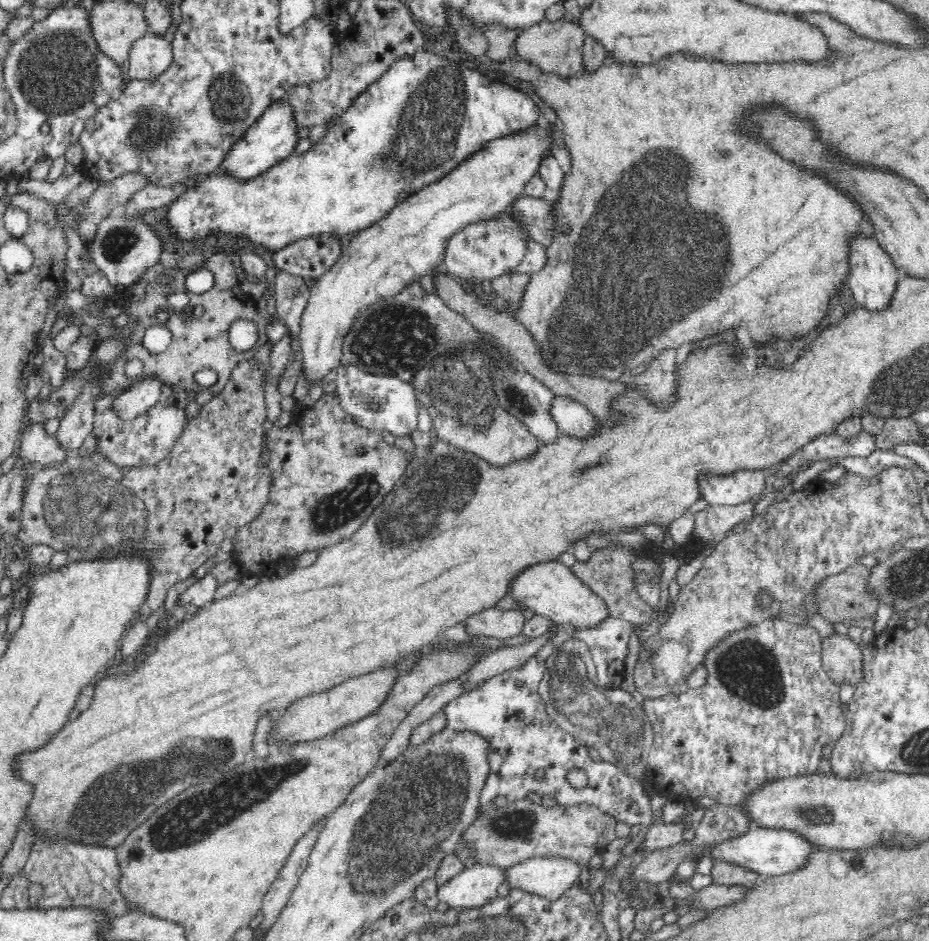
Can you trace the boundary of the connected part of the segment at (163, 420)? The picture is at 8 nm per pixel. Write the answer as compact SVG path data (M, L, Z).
M158 402L154 406L151 406L148 412L143 414L136 421L130 420L130 422L124 422L124 420L116 418L116 416L110 412L110 408L97 413L94 415L94 418L93 432L99 439L96 445L108 447L108 453L110 453L112 457L116 457L118 461L124 462L124 465L153 465L158 463L158 460L162 460L171 451L171 448L176 442L182 438L184 427L187 426L187 424L184 423L183 409L163 402Z

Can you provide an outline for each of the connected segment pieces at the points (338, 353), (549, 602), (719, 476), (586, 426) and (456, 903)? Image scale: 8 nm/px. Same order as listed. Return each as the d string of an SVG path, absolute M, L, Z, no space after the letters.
M536 128L514 137L503 137L487 143L483 150L476 152L469 160L461 162L454 170L433 184L422 187L416 194L402 202L387 218L376 222L366 230L350 237L346 252L325 274L311 281L309 299L298 321L296 338L300 344L300 377L306 390L324 388L326 378L332 370L342 364L344 340L352 328L353 322L360 318L366 308L384 297L398 294L406 285L417 285L421 277L432 272L436 265L442 264L446 241L469 222L482 220L500 212L506 204L517 201L522 195L522 188L532 176L538 175L540 156L552 146L551 128Z
M560 560L530 563L509 578L506 592L521 608L541 614L553 623L572 624L573 633L602 622L608 615L606 604L588 590Z
M700 469L693 478L699 498L708 505L724 504L736 506L750 500L762 490L765 471L760 469L742 469L724 473Z
M571 396L554 397L549 413L558 430L566 433L587 435L595 425L596 417L591 410Z
M493 866L465 867L458 874L440 883L436 900L452 910L472 910L497 898L503 869Z

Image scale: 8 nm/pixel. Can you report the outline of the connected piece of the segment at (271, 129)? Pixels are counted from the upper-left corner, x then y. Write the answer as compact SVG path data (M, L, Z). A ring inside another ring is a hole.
M278 102L268 107L250 126L243 130L240 138L236 139L226 150L224 158L220 160L219 174L234 179L234 181L250 181L252 178L264 174L266 170L284 161L292 155L294 150L294 125L289 117L289 110L285 104Z

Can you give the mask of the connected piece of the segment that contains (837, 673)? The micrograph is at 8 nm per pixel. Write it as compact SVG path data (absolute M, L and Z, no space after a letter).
M828 634L820 641L820 661L826 671L839 685L844 682L857 685L861 679L863 652L848 635Z

